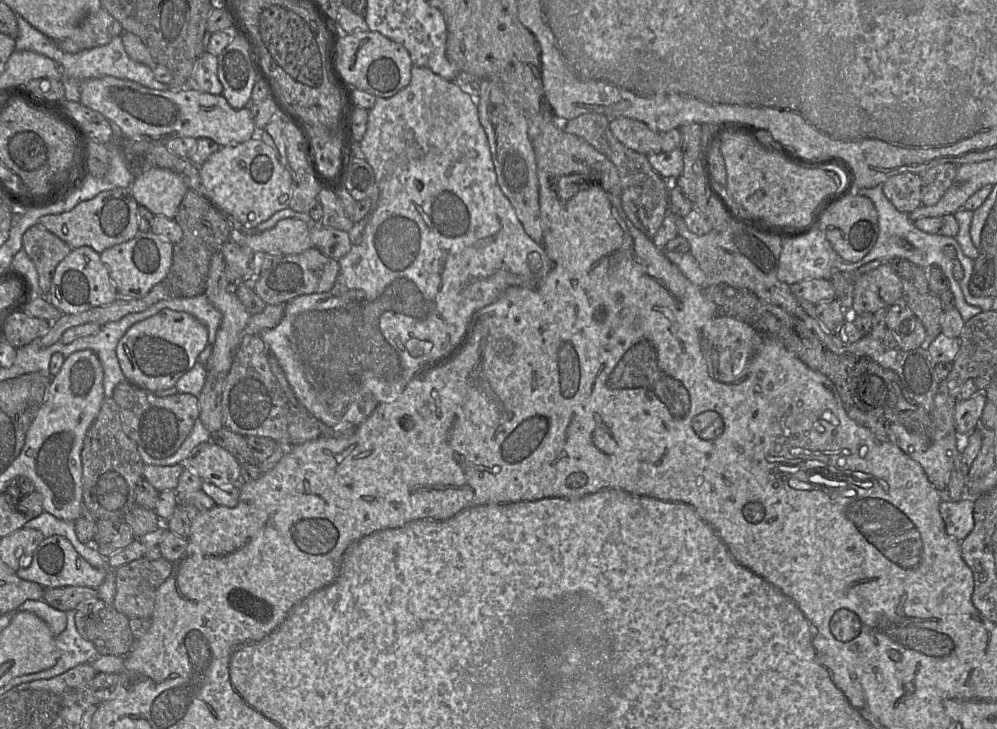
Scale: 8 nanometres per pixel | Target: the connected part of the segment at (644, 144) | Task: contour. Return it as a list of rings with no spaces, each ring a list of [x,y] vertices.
[[[617,117],[610,121],[609,128],[619,142],[633,151],[645,155],[662,151],[662,134],[652,131],[641,121]]]

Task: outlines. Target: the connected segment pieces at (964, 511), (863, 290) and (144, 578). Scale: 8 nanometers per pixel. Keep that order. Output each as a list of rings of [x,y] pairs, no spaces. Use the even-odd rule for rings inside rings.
[[[964,496],[959,501],[943,499],[939,505],[946,532],[959,542],[973,529],[974,501],[975,497]]]
[[[888,261],[862,274],[854,281],[852,314],[872,313],[887,309],[903,300],[904,280]]]
[[[142,557],[111,570],[115,571],[114,608],[129,618],[151,618],[157,590],[171,574],[172,562]]]

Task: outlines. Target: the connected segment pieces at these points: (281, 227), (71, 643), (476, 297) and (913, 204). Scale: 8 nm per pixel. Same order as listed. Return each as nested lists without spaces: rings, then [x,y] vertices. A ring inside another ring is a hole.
[[[284,218],[273,228],[255,235],[233,232],[232,229],[230,240],[257,254],[286,256],[302,253],[312,247],[310,231],[304,221],[297,218]]]
[[[75,610],[65,613],[67,617],[66,628],[55,637],[59,653],[56,664],[47,670],[13,678],[10,681],[11,688],[22,683],[59,676],[79,664],[92,663],[99,656],[102,656],[94,645],[78,632],[75,624]]]
[[[413,65],[411,68],[411,80],[406,87],[404,87],[392,97],[376,97],[374,106],[368,111],[367,129],[363,139],[359,142],[359,144],[365,155],[365,160],[369,163],[374,171],[376,183],[374,187],[374,193],[371,197],[371,207],[367,215],[361,221],[354,223],[352,229],[348,232],[351,241],[351,249],[344,257],[338,260],[340,264],[340,271],[333,288],[328,292],[301,295],[290,300],[285,304],[284,317],[282,321],[275,328],[264,330],[260,334],[261,338],[267,346],[268,354],[272,354],[278,360],[279,365],[283,369],[287,381],[298,401],[319,422],[322,422],[324,425],[333,428],[356,428],[372,414],[372,412],[378,405],[395,401],[403,393],[410,380],[413,379],[418,374],[418,372],[420,372],[424,368],[426,364],[429,364],[429,362],[433,362],[434,360],[449,354],[453,347],[459,342],[463,334],[465,332],[469,332],[470,323],[475,313],[496,301],[503,294],[503,292],[511,286],[536,289],[542,284],[549,272],[549,258],[545,252],[543,245],[536,243],[525,232],[521,222],[517,218],[513,206],[511,205],[507,197],[503,194],[501,188],[498,185],[487,136],[479,121],[477,103],[474,96],[468,89],[461,86],[457,82],[445,80],[441,76],[432,72],[429,68]]]
[[[903,172],[889,177],[882,190],[887,199],[901,212],[910,213],[922,205],[921,175],[914,172]]]

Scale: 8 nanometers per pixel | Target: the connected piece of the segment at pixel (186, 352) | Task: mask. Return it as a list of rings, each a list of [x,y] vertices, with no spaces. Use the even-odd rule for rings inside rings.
[[[163,309],[135,323],[120,339],[116,354],[126,380],[135,386],[155,393],[175,387],[178,380],[190,371],[208,344],[208,330],[191,314]]]

